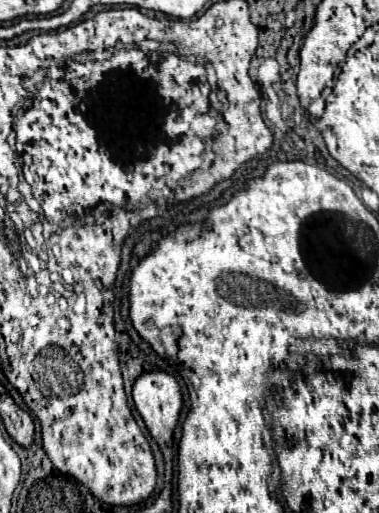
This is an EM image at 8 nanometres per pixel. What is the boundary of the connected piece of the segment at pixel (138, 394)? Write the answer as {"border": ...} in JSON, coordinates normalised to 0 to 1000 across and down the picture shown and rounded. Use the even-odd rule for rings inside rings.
{"border":[[[385,725],[354,745],[348,776],[354,776],[354,788],[359,788],[364,803],[375,807],[396,846],[401,846],[401,854],[422,865],[435,903],[433,940],[438,947],[449,947],[459,922],[454,854],[459,854],[459,834],[470,827],[470,811],[475,811],[480,788],[485,788],[480,764],[475,764],[475,749],[443,725]]]}

